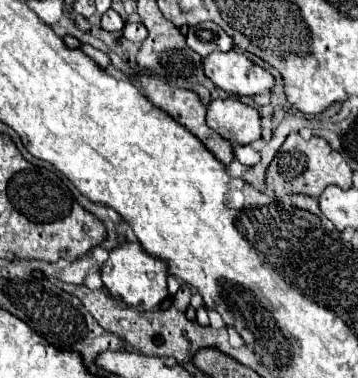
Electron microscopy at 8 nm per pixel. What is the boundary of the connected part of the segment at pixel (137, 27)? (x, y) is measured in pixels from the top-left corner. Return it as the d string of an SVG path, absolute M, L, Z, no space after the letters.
M130 22L130 24L124 24L124 30L122 30L124 38L128 38L130 42L142 42L146 38L146 26L142 22Z

